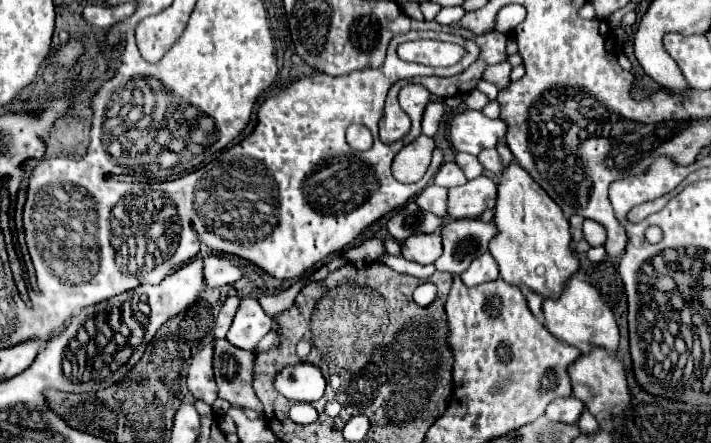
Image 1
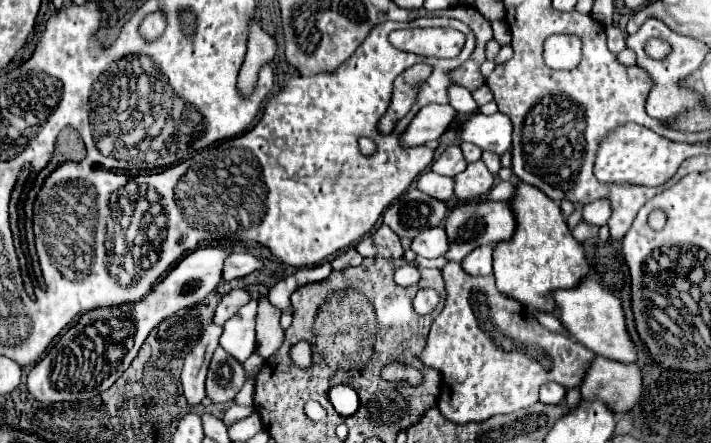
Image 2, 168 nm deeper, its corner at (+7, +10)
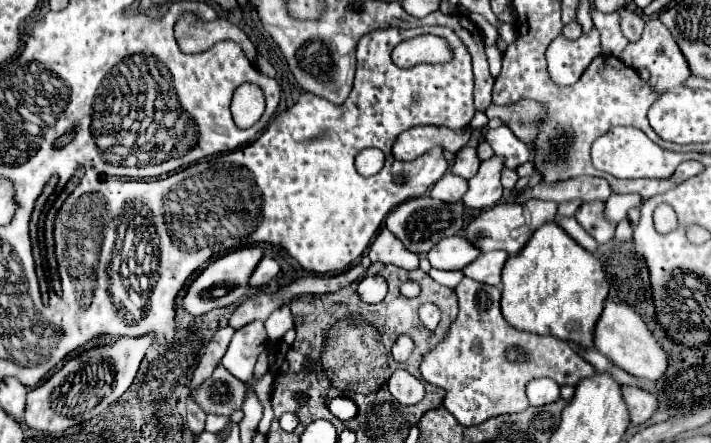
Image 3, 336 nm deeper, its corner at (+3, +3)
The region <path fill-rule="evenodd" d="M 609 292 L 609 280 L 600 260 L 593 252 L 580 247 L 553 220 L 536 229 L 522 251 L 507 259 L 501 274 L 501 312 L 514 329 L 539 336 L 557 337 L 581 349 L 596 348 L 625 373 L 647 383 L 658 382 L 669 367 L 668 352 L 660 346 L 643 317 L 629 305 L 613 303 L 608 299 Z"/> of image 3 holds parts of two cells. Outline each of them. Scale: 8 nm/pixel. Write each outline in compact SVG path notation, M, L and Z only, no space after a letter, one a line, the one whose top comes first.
M553 220L536 229L522 251L507 259L501 274L501 312L514 329L539 336L557 337L581 349L595 349L593 331L609 292L609 280L600 260L593 252L580 247Z
M607 299L593 332L596 351L625 373L652 384L666 374L669 367L668 352L660 346L643 317L629 305L613 303Z

